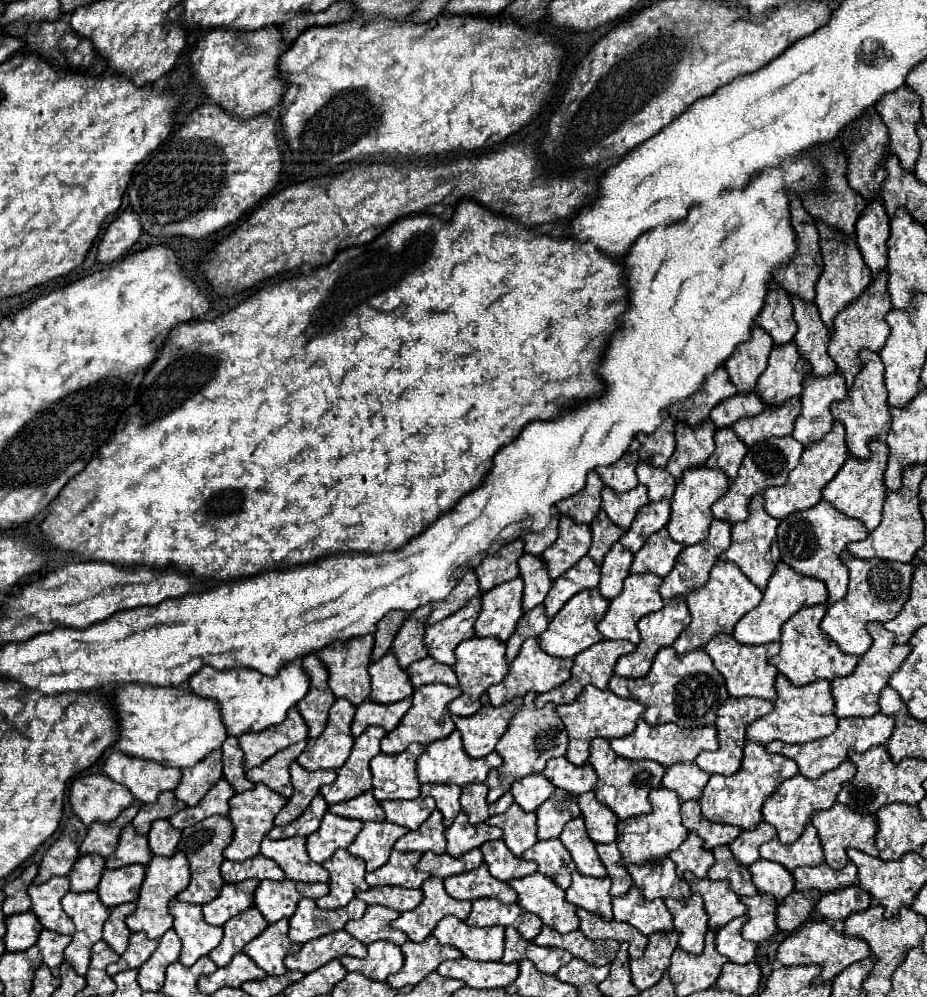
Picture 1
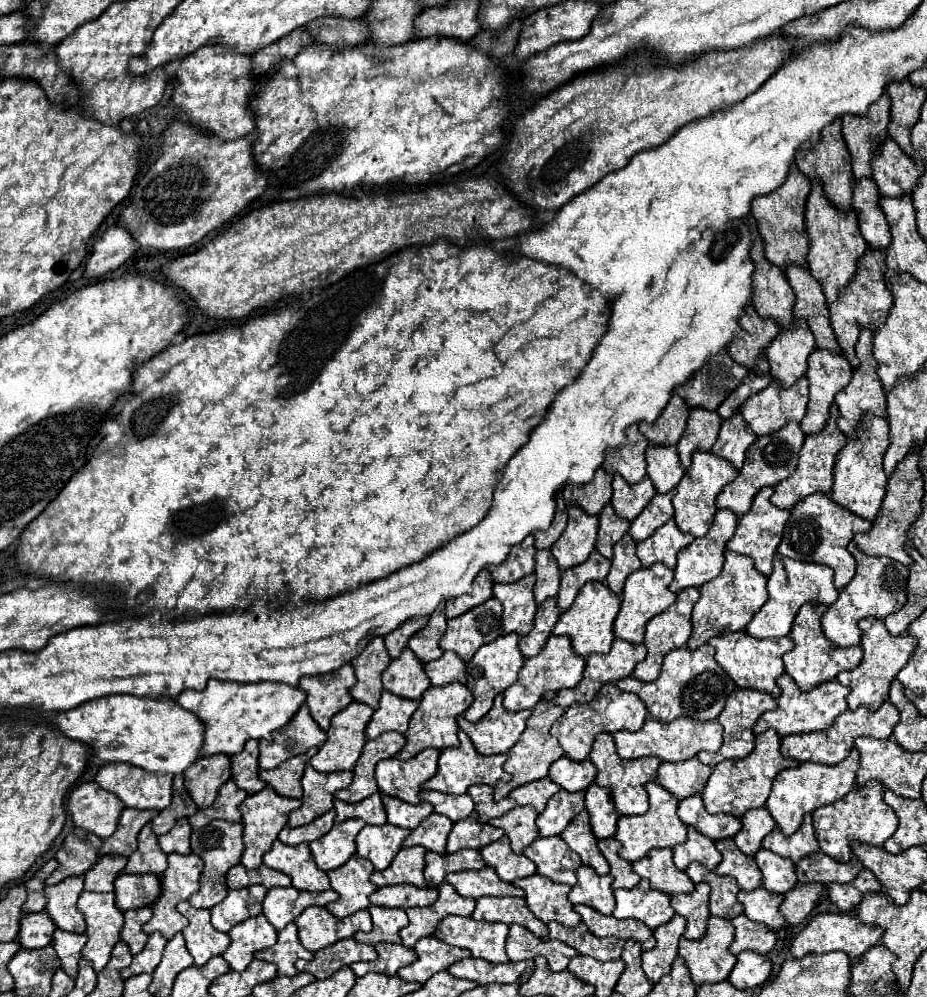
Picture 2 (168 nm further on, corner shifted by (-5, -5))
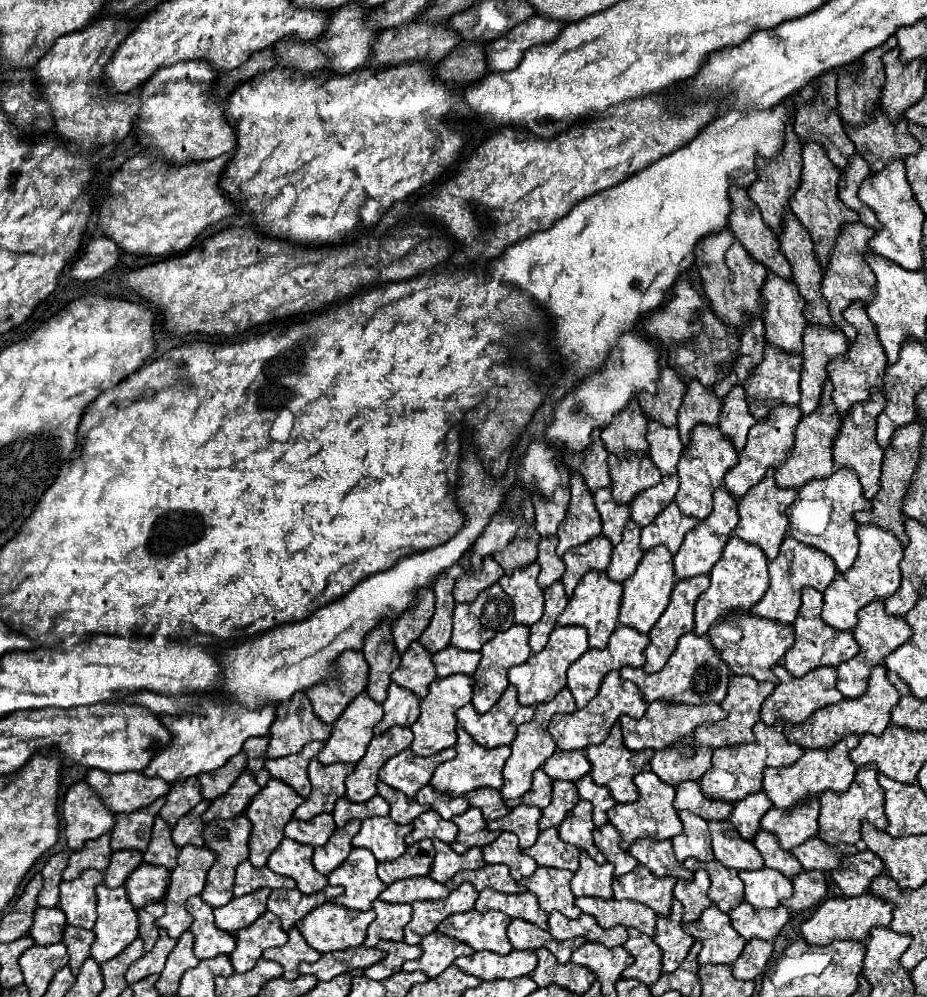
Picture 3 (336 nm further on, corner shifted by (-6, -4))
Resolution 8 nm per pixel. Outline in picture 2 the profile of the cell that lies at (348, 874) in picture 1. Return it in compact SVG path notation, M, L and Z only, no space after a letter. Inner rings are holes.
M351 856L343 866L327 872L331 888L339 894L339 900L327 904L325 908L337 918L351 916L357 910L369 908L371 906L369 896L377 890L375 884L371 884L369 880L371 872L373 864L367 858L359 856Z

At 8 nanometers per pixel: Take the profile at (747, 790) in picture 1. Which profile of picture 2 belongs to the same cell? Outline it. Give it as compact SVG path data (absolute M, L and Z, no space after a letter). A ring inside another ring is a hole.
M771 728L771 730L767 730L767 732L763 732L763 734L757 736L755 748L753 748L753 752L749 756L737 758L737 760L729 758L729 760L719 762L713 768L713 772L711 772L705 788L701 792L701 798L705 802L707 812L711 812L711 814L725 812L725 814L731 814L735 818L741 818L747 810L765 806L767 796L771 792L771 782L777 776L777 772L781 772L785 768L795 768L795 766L801 764L797 760L785 758L779 752L779 742L781 742L779 734Z

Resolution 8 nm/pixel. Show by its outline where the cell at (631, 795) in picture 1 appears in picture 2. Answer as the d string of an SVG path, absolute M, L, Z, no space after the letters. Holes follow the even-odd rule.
M599 734L593 742L589 760L595 764L597 768L597 778L595 784L599 786L607 786L611 788L611 798L615 802L615 808L619 814L623 816L631 816L631 814L643 814L649 808L649 800L647 800L647 792L645 786L647 782L653 782L657 776L657 768L661 764L659 758L649 756L649 758L635 758L635 760L623 760L619 758L617 750L615 750L615 740L611 734Z

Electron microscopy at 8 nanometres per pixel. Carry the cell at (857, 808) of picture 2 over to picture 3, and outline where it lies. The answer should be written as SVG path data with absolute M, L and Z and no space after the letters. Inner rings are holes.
M868 763L868 767L857 769L852 785L844 795L824 793L820 795L820 817L818 817L818 837L828 845L854 845L860 839L860 825L862 821L872 823L876 829L886 831L888 819L884 815L884 791L878 785L878 767Z

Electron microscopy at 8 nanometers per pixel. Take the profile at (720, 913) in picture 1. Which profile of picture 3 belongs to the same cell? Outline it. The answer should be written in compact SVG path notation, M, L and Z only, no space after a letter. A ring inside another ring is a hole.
M686 859L684 861L684 867L690 869L690 871L698 871L698 869L704 869L708 875L710 875L710 899L712 903L722 911L722 913L728 913L732 911L732 907L740 905L744 901L744 887L742 887L742 881L738 877L738 871L736 869L728 869L716 861L708 861L708 863L702 863L702 861L696 861L696 859Z

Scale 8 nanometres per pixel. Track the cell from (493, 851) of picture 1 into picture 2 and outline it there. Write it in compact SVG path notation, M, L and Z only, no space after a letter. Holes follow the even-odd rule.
M507 836L481 848L479 852L481 852L485 864L493 866L497 870L499 878L505 882L513 882L517 878L527 878L527 876L535 874L535 864L531 860L527 860L527 856L515 854L509 846Z

